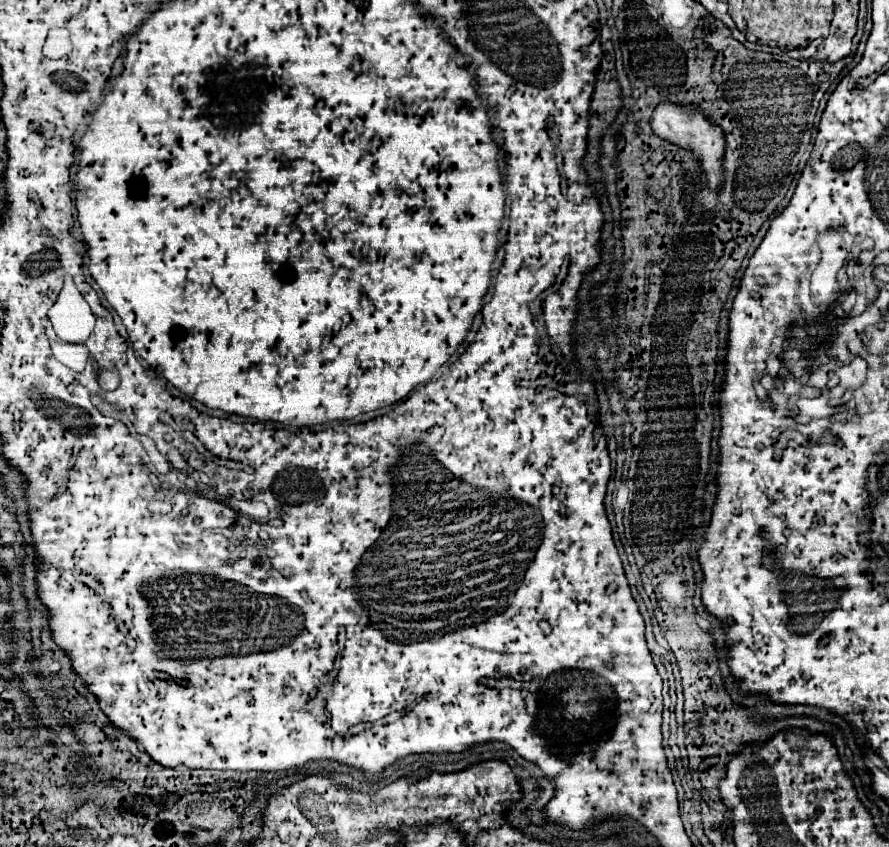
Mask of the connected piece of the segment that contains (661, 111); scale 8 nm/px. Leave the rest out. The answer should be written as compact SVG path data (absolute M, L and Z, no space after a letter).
M662 103L654 109L654 115L650 119L650 125L654 129L654 133L662 139L668 139L684 149L690 149L696 153L696 157L700 159L700 165L702 169L706 171L706 177L708 177L708 183L712 189L718 189L720 187L720 181L724 177L724 171L722 171L722 155L724 155L724 145L726 145L726 139L724 139L724 133L720 131L720 127L712 125L702 113L698 107L692 107L686 109L686 107L680 107L680 105L670 105L670 103Z

